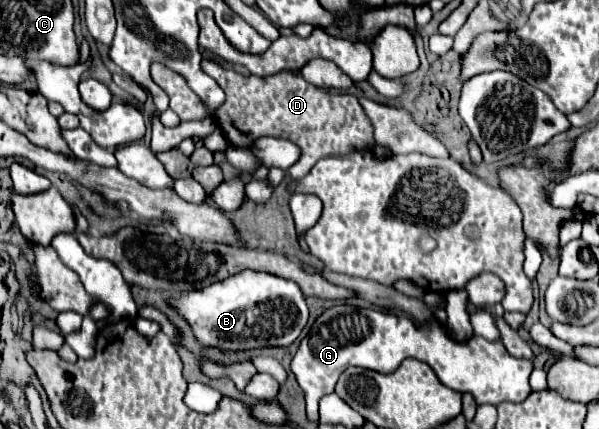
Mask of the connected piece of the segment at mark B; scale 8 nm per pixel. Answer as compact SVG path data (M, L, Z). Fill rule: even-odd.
M245 269L225 281L217 281L187 295L173 295L171 305L191 323L195 337L203 345L217 345L233 351L271 345L287 347L299 337L309 315L305 295L297 283L253 269Z

